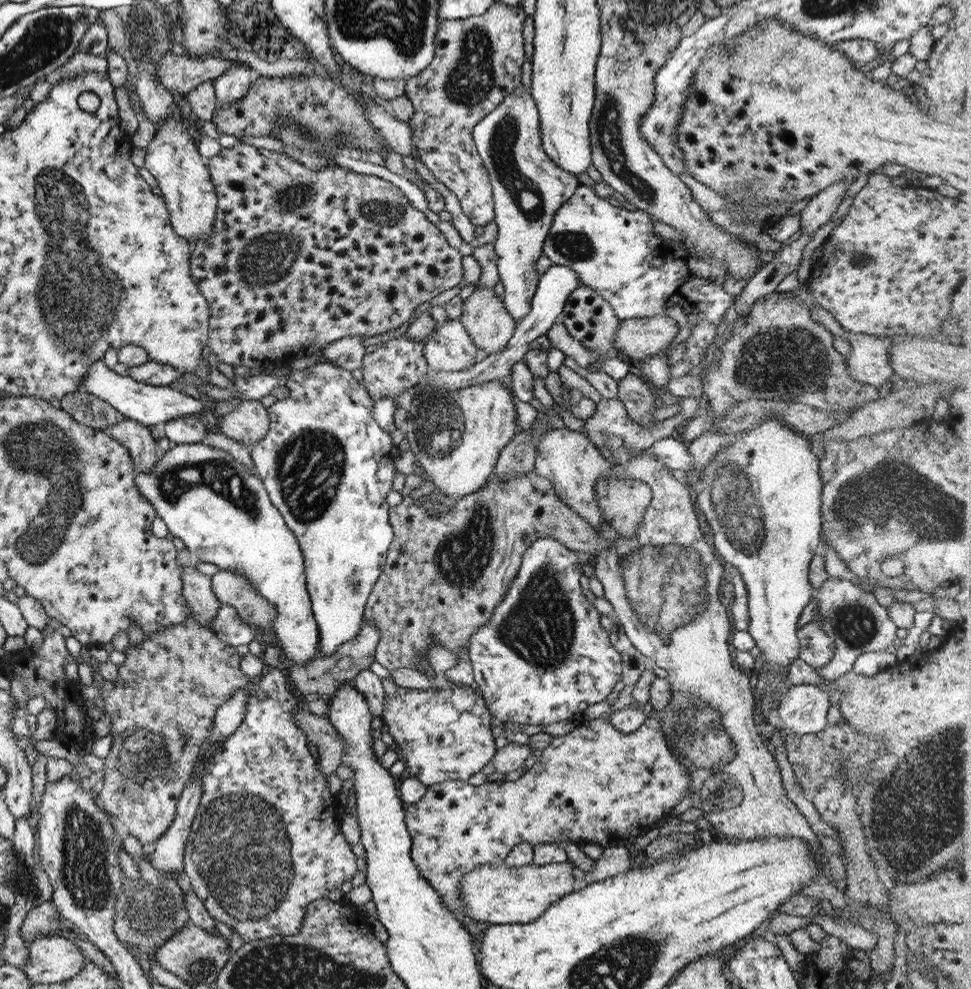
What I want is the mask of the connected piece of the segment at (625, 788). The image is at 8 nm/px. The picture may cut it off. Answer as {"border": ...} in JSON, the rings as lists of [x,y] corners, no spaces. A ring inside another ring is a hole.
{"border":[[[598,717],[587,721],[587,724],[576,726],[576,729],[571,730],[565,736],[555,736],[551,738],[549,746],[542,748],[541,755],[537,756],[537,761],[527,769],[519,778],[511,781],[492,781],[490,783],[483,782],[480,785],[472,786],[468,781],[464,780],[446,780],[443,782],[433,783],[427,787],[425,794],[417,801],[404,804],[404,817],[406,829],[408,830],[411,846],[410,857],[415,865],[415,869],[419,871],[419,875],[423,877],[434,892],[440,896],[442,904],[450,910],[450,912],[461,921],[467,920],[464,914],[464,902],[460,899],[460,880],[465,873],[469,873],[471,869],[481,865],[501,865],[504,862],[508,852],[512,851],[514,846],[526,842],[534,847],[537,844],[545,844],[553,842],[560,844],[560,840],[570,840],[579,847],[584,844],[592,843],[599,845],[602,848],[624,846],[627,843],[633,842],[639,834],[645,830],[651,829],[660,818],[671,815],[671,808],[677,804],[683,796],[688,794],[688,784],[690,784],[689,775],[686,773],[685,767],[680,763],[677,757],[674,757],[672,750],[668,747],[661,730],[661,721],[653,717],[647,717],[643,721],[643,725],[639,726],[635,731],[623,734],[617,732],[611,726],[607,717]]]}

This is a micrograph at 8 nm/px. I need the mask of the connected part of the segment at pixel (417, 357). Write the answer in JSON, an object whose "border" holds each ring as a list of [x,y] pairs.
{"border":[[[402,335],[377,344],[375,351],[364,353],[360,369],[363,374],[362,384],[367,395],[370,398],[384,398],[384,396],[403,394],[407,389],[411,389],[429,371],[423,356],[423,343],[424,339],[409,341]]]}

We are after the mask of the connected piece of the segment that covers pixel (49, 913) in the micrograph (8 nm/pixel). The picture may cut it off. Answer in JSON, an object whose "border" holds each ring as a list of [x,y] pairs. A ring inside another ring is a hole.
{"border":[[[50,899],[31,907],[26,912],[18,928],[19,938],[23,942],[31,942],[43,937],[49,937],[65,920],[54,907]]]}

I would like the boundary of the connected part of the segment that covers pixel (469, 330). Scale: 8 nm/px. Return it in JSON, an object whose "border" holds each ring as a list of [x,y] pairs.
{"border":[[[477,287],[464,301],[458,318],[465,332],[487,354],[503,350],[514,331],[515,322],[507,314],[494,288]]]}

